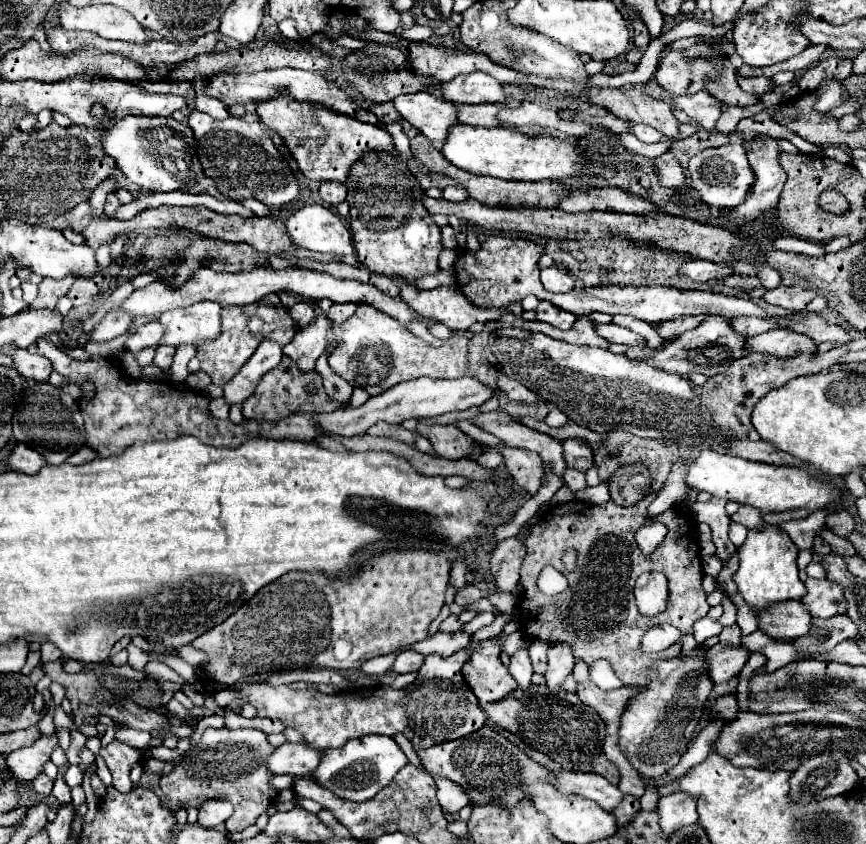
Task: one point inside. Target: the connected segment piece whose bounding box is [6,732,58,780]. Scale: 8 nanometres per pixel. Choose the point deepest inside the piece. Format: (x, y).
(27, 763)

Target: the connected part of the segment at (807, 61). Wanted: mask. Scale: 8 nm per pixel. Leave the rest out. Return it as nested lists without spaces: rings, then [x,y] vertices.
[[[808,46],[800,56],[794,56],[782,64],[774,64],[774,66],[766,66],[766,68],[750,68],[750,66],[742,66],[738,70],[738,76],[774,76],[776,72],[784,72],[784,70],[790,70],[790,72],[800,72],[800,70],[806,70],[810,68],[814,62],[818,62],[818,58],[826,52],[826,46]]]

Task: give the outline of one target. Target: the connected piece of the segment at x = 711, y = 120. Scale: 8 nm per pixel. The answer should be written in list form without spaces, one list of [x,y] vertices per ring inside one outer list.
[[[698,92],[698,94],[684,94],[672,100],[672,110],[682,110],[686,112],[692,120],[696,120],[696,124],[700,124],[706,130],[712,130],[716,120],[720,118],[720,108],[718,108],[720,100],[716,100],[712,94]]]

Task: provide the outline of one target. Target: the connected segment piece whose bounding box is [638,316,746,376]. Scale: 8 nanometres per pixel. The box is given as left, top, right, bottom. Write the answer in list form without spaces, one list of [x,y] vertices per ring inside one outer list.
[[[710,316],[698,328],[680,334],[678,338],[674,338],[668,344],[656,348],[648,358],[640,358],[638,362],[646,362],[646,364],[650,364],[658,370],[672,372],[672,374],[678,374],[678,376],[688,376],[690,372],[698,372],[698,374],[704,374],[704,376],[714,376],[714,374],[726,370],[734,360],[742,358],[744,342],[746,342],[746,336],[734,334],[734,330],[730,328],[726,318]]]

